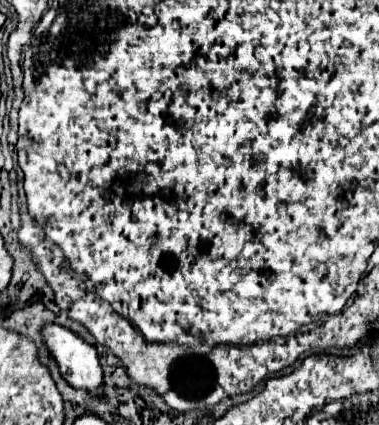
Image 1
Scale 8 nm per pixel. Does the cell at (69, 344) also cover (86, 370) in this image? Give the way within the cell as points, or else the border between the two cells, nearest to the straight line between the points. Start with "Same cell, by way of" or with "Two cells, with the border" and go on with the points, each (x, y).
Same cell, by way of (79, 360)

